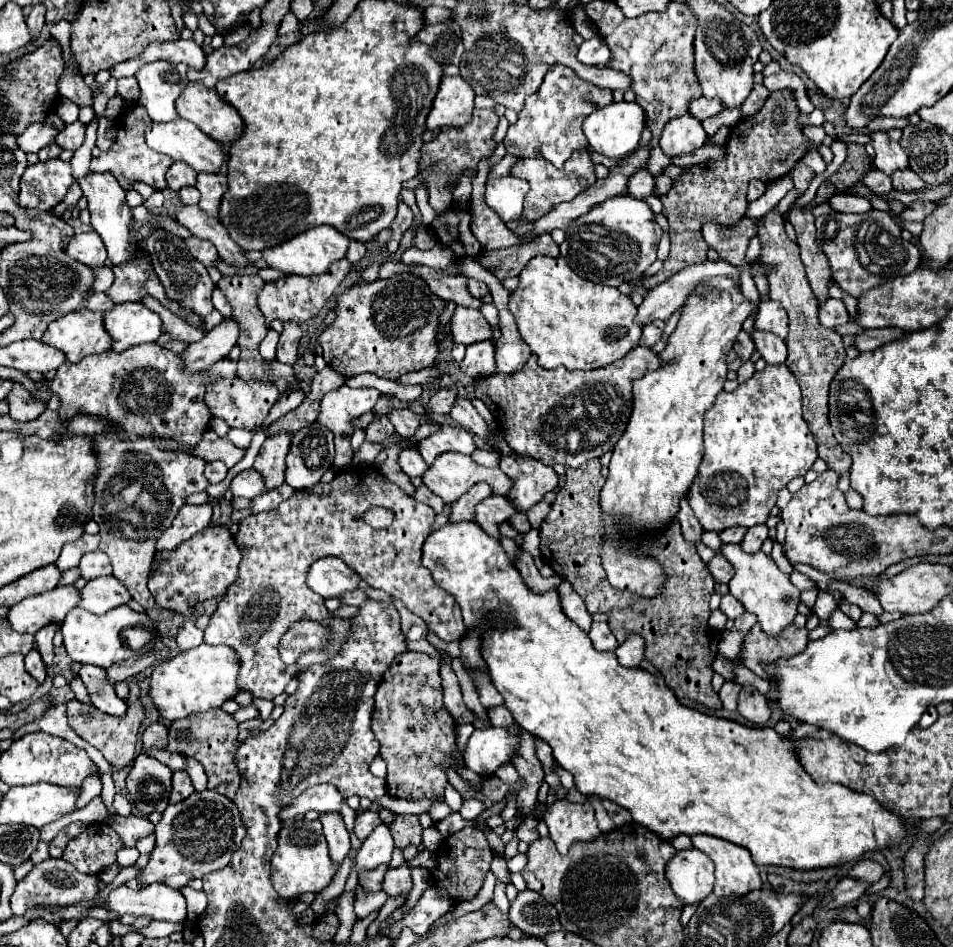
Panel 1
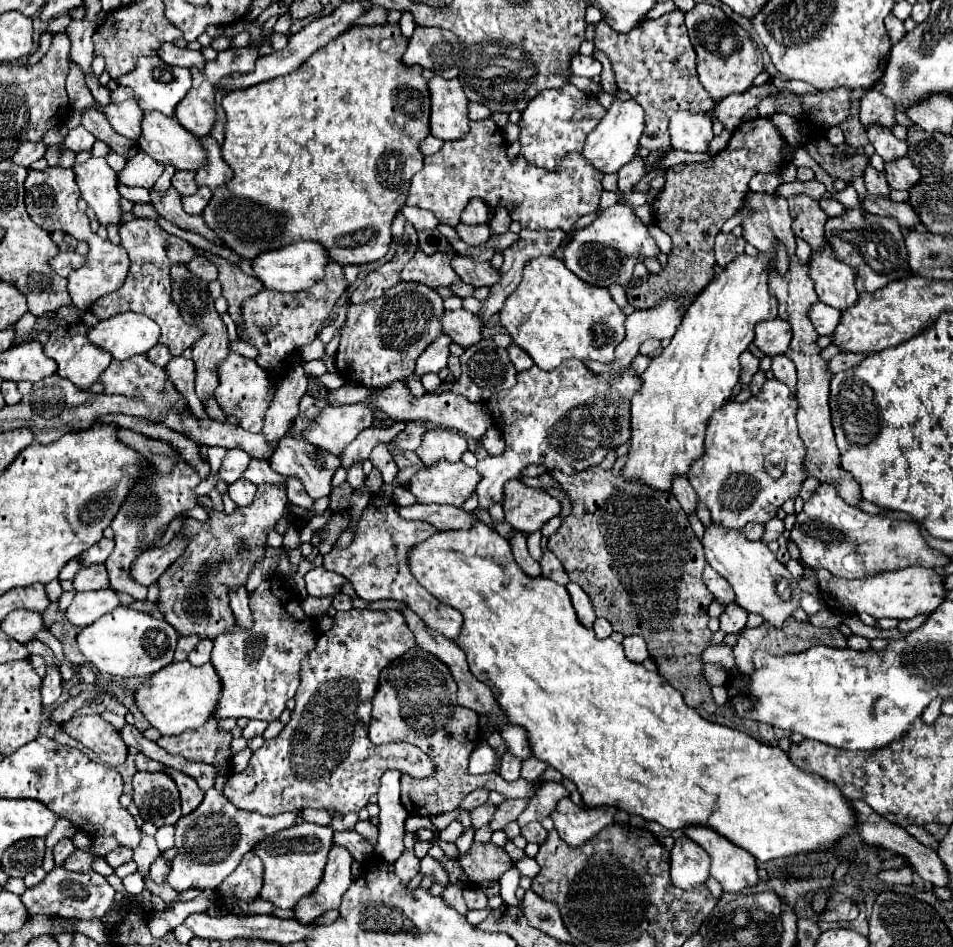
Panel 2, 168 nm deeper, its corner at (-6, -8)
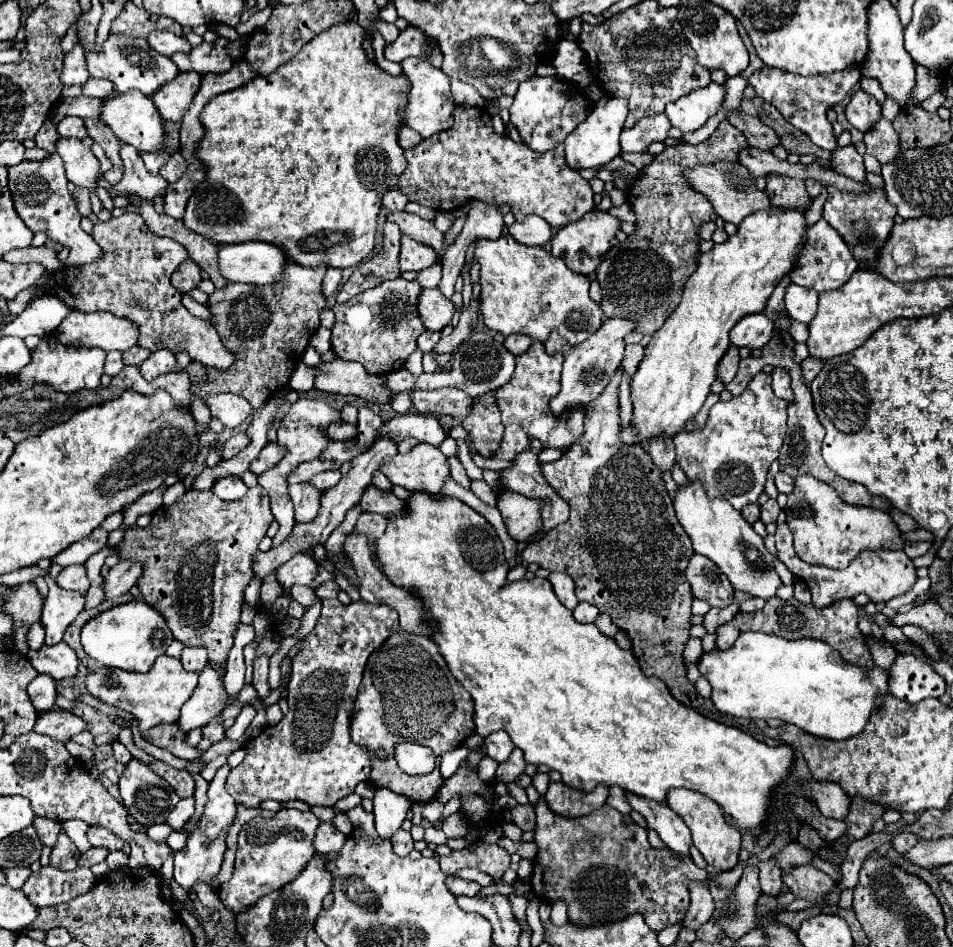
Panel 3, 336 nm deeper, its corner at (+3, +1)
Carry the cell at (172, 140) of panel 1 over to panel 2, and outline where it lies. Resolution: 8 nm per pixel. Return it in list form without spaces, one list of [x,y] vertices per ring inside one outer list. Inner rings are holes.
[[[146,113],[142,119],[142,135],[138,139],[138,145],[158,163],[172,165],[174,169],[190,169],[198,171],[206,165],[208,155],[202,147],[200,139],[192,135],[188,129],[182,129],[182,125],[174,117],[164,117],[162,113]]]

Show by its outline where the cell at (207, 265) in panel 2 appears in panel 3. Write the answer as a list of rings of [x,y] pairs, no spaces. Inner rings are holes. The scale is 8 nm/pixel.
[[[193,260],[183,262],[183,264],[173,272],[173,276],[171,276],[173,288],[175,288],[177,292],[181,292],[181,294],[187,294],[189,290],[197,288],[197,284],[201,282],[199,272],[201,272],[201,268],[199,268]]]

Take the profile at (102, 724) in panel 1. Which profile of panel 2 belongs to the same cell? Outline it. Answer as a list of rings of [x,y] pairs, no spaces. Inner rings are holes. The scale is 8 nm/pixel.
[[[84,715],[84,717],[72,717],[62,725],[62,729],[80,741],[84,747],[94,751],[94,755],[112,767],[124,765],[128,757],[128,745],[112,727],[106,723],[100,715]]]

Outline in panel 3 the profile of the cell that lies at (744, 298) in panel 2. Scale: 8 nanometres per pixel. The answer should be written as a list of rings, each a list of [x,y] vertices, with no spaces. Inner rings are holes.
[[[769,206],[767,210],[759,210],[747,216],[737,232],[727,238],[723,244],[715,244],[709,252],[699,254],[697,270],[689,276],[685,284],[683,298],[673,314],[667,318],[661,330],[657,330],[651,342],[645,346],[645,356],[639,364],[637,374],[631,382],[631,398],[633,398],[633,424],[639,430],[639,442],[647,442],[657,434],[671,434],[683,430],[689,418],[693,418],[705,398],[709,396],[709,388],[715,382],[717,364],[729,348],[729,330],[749,314],[763,312],[771,292],[779,284],[779,280],[795,268],[795,260],[805,244],[807,220],[805,210],[801,208],[777,208]]]

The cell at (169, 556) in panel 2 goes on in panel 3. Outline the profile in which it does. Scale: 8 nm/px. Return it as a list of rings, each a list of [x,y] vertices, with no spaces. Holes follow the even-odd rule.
[[[119,560],[119,564],[113,566],[109,570],[109,574],[103,578],[105,600],[127,594],[131,590],[131,586],[135,586],[135,580],[139,578],[139,572],[141,572],[141,568],[133,560]]]

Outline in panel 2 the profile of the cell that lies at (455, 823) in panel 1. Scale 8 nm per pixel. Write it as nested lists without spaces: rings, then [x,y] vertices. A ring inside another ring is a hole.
[[[409,815],[405,822],[406,832],[417,832],[421,828],[428,828],[433,832],[436,831],[436,827],[431,823],[430,817],[419,816],[419,815]]]

